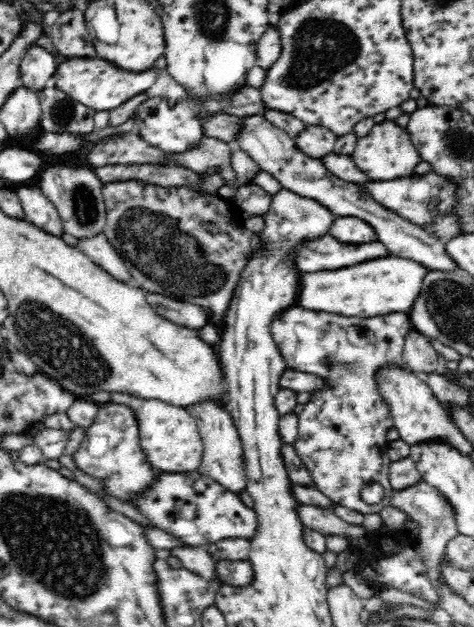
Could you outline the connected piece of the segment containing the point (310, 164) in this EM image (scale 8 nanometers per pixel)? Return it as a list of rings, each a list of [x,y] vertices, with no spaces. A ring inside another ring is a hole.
[[[250,114],[243,117],[235,148],[243,149],[260,167],[280,181],[284,189],[290,190],[302,197],[318,201],[333,214],[342,217],[359,217],[369,223],[375,231],[377,239],[386,245],[392,256],[406,258],[429,270],[455,270],[457,264],[446,253],[445,243],[428,233],[425,228],[404,219],[402,216],[379,205],[366,188],[360,184],[344,181],[334,176],[320,158],[310,157],[298,146],[293,137],[272,125],[264,115]]]

